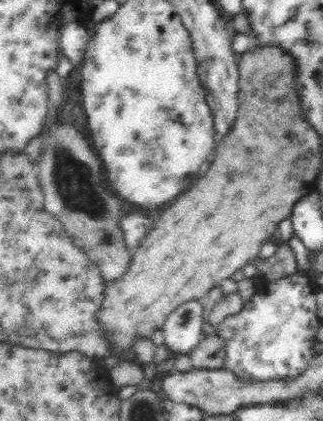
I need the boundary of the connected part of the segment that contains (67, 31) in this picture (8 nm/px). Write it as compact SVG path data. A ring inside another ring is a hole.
M67 20L59 28L60 49L75 67L82 64L84 47L87 46L87 40L89 40L85 24L80 20Z

